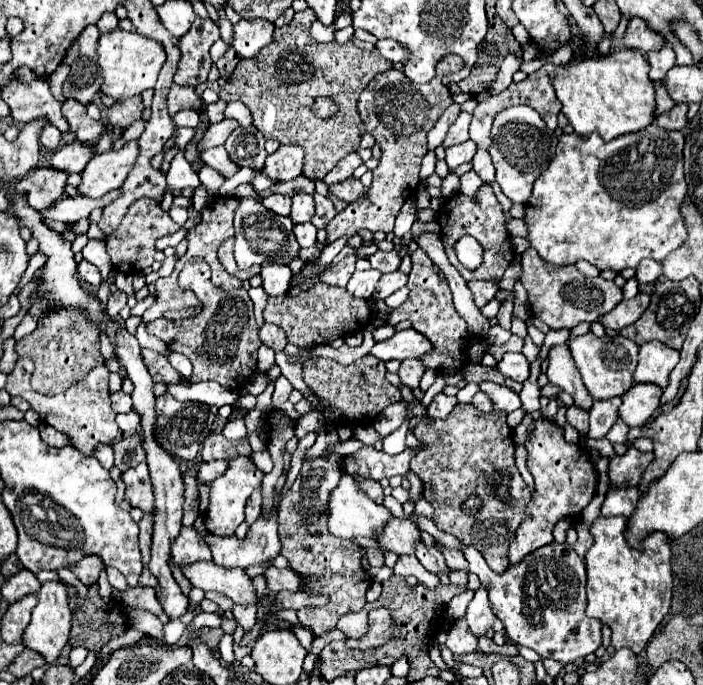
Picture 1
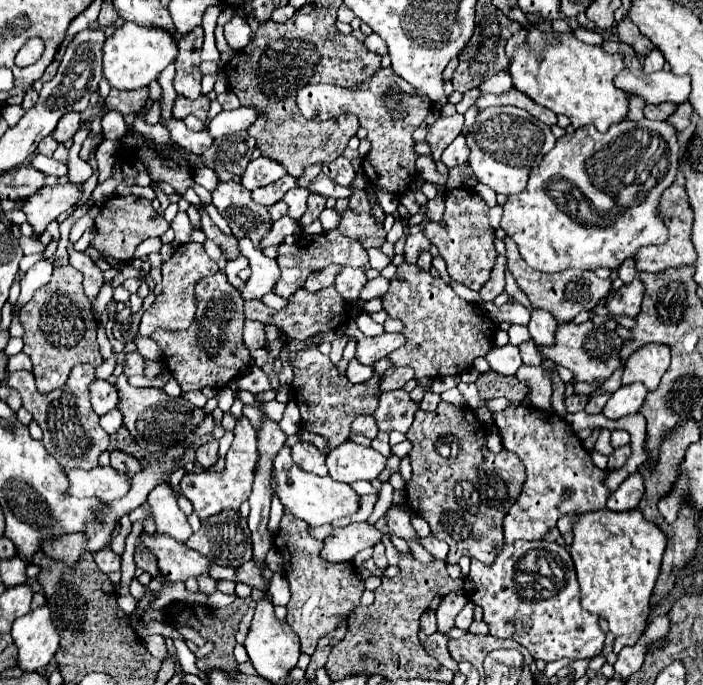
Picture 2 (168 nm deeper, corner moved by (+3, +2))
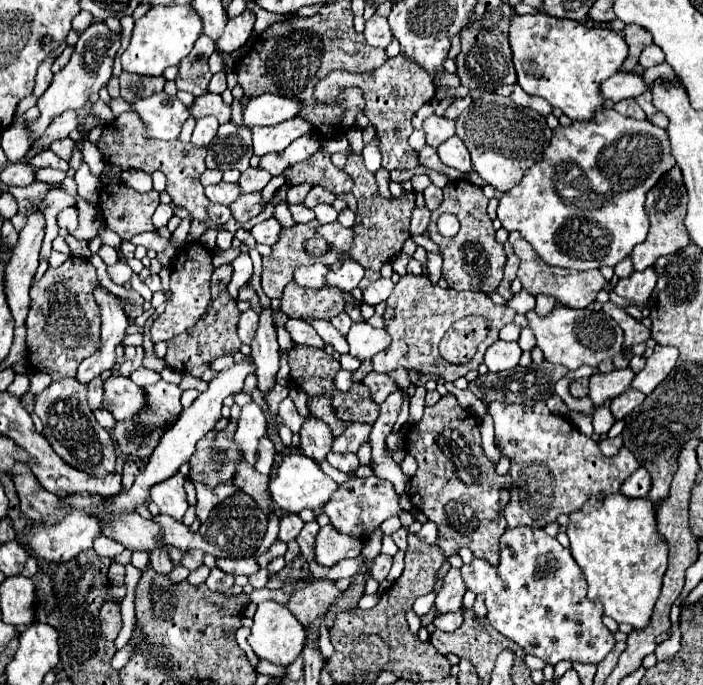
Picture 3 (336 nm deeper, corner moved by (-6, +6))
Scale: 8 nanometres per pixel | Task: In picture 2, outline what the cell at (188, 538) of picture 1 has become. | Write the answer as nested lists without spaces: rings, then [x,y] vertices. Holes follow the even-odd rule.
[[[159,484],[155,486],[155,490],[151,490],[151,494],[147,496],[149,504],[153,508],[153,518],[157,522],[157,532],[167,534],[171,538],[175,538],[177,542],[187,542],[187,538],[193,534],[187,516],[179,510],[177,500],[171,492],[169,484]]]

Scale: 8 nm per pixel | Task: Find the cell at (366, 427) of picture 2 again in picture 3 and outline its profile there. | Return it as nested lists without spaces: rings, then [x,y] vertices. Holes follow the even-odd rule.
[[[352,422],[344,434],[334,438],[332,452],[356,452],[370,436],[372,424],[362,424],[362,422]]]

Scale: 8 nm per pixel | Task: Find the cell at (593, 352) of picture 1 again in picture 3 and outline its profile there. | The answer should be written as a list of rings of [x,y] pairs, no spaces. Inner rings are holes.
[[[556,304],[554,310],[546,316],[538,316],[534,310],[528,310],[526,320],[536,336],[538,348],[544,352],[544,360],[552,364],[562,364],[568,370],[578,370],[582,364],[596,368],[604,358],[612,358],[614,354],[618,354],[624,344],[620,326],[602,310],[596,312],[590,306],[572,310],[568,306]]]

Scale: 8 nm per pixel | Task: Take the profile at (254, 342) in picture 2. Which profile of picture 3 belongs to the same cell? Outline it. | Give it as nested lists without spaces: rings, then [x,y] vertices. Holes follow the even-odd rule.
[[[250,308],[246,312],[240,314],[240,322],[238,322],[238,336],[244,344],[250,344],[254,334],[256,334],[256,326],[258,326],[258,316],[256,312]]]

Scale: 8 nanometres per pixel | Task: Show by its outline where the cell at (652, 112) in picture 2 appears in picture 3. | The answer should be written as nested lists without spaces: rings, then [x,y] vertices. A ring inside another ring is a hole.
[[[648,90],[648,92],[644,92],[644,94],[640,94],[638,98],[634,98],[636,102],[638,102],[638,106],[646,112],[646,116],[652,116],[652,114],[656,114],[656,108],[654,108],[654,104],[652,104],[652,92]]]

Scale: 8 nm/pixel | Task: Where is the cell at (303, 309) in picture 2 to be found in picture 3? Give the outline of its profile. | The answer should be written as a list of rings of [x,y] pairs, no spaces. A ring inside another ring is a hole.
[[[290,282],[284,288],[280,310],[288,318],[314,316],[328,320],[344,310],[344,294],[336,288],[302,288],[296,282]]]

